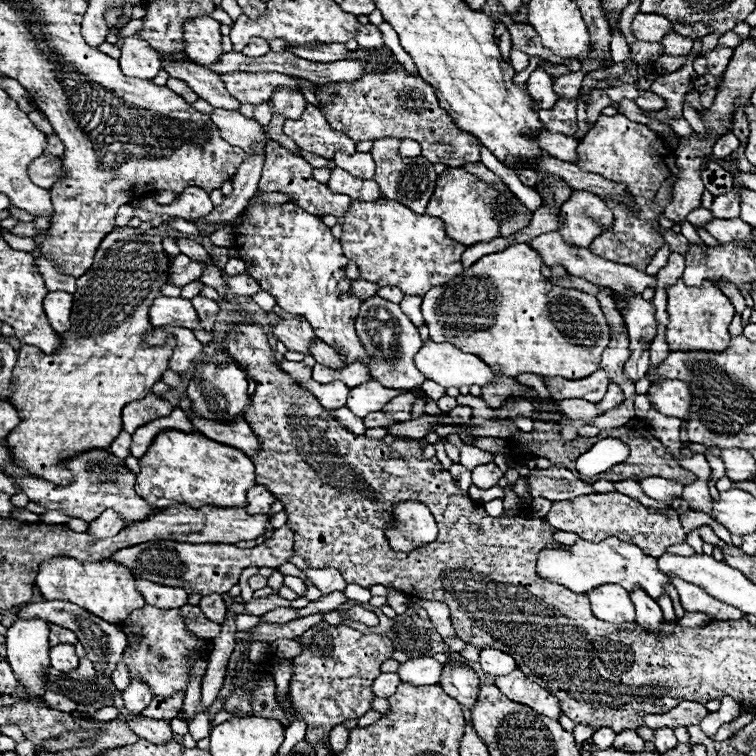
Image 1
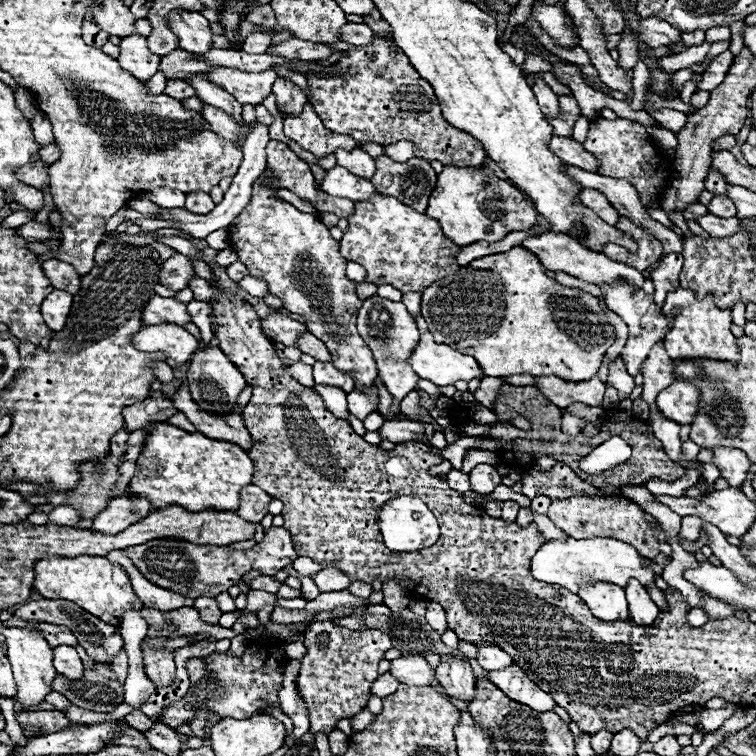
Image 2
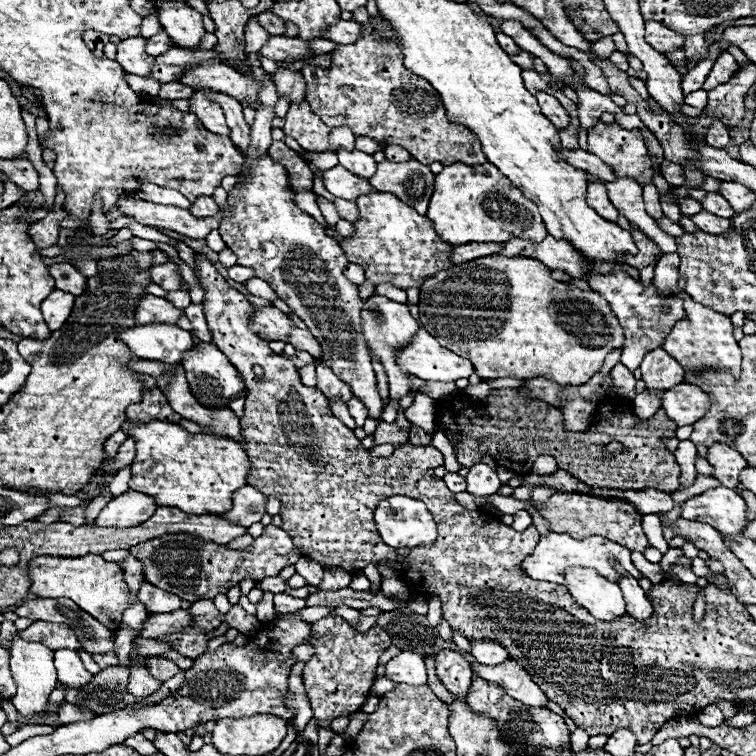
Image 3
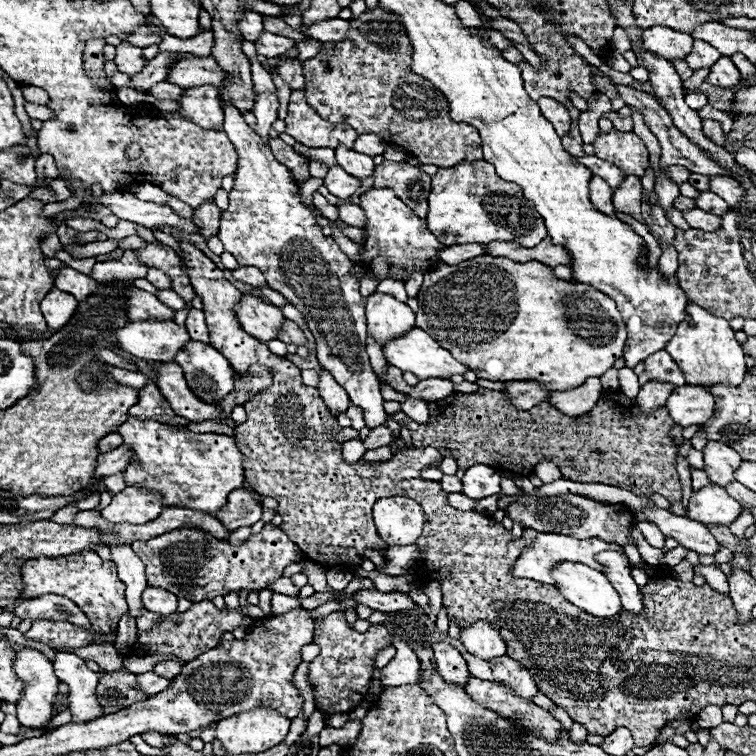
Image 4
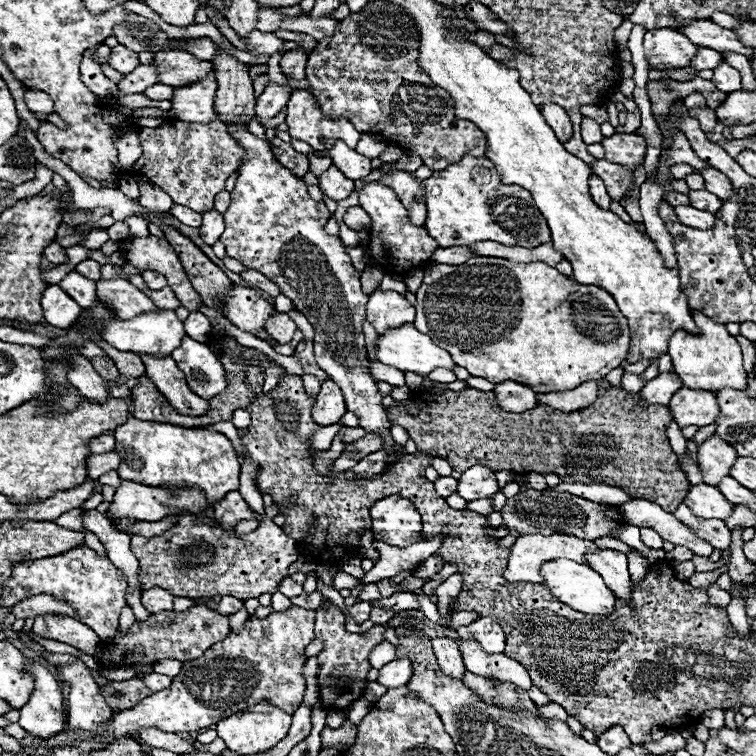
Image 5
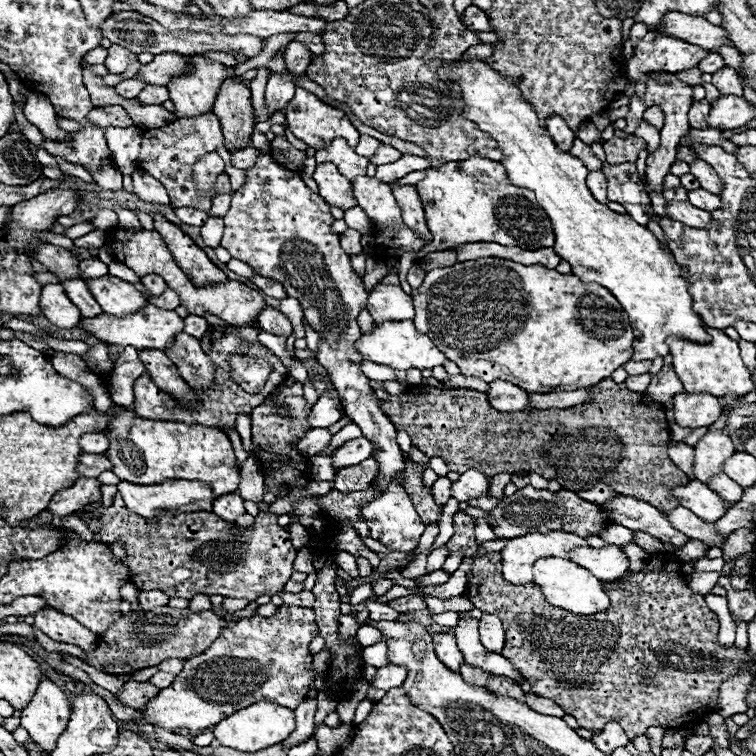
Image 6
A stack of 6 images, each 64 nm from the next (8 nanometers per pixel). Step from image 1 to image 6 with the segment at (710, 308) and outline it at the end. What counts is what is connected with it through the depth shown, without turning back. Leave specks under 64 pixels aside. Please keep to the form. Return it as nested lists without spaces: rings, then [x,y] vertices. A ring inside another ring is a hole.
[[[708,328],[708,334],[712,334],[712,342],[710,344],[694,344],[694,342],[686,342],[686,340],[668,340],[670,344],[670,354],[674,356],[674,370],[680,378],[680,382],[684,384],[684,390],[688,390],[690,394],[700,394],[700,392],[708,392],[712,396],[746,396],[748,392],[754,390],[754,382],[750,380],[750,372],[744,366],[742,358],[740,358],[740,348],[734,340],[730,340],[722,330],[716,328]]]

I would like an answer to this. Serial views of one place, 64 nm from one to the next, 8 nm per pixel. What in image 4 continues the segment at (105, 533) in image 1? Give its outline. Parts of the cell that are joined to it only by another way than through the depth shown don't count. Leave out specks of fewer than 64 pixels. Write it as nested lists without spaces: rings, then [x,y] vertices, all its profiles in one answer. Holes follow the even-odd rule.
[[[126,486],[122,492],[114,494],[112,502],[102,510],[102,518],[112,524],[132,522],[144,524],[154,520],[162,512],[162,496],[152,490],[144,490],[142,486]]]

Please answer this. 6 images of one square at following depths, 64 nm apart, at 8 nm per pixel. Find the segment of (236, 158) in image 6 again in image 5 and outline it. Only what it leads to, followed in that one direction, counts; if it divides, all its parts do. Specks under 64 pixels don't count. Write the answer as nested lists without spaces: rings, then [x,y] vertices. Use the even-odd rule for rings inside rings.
[[[218,118],[208,124],[170,120],[158,128],[142,128],[132,124],[142,142],[142,156],[132,164],[132,174],[146,176],[166,190],[174,204],[206,212],[214,204],[214,196],[226,190],[226,178],[244,164],[246,152],[226,132],[226,124]],[[214,156],[218,164],[214,164]]]

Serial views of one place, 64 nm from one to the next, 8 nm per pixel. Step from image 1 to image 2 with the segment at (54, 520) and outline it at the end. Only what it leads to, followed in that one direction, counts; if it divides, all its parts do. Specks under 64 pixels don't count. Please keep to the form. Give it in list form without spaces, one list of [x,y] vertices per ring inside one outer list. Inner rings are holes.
[[[56,506],[50,512],[50,522],[54,524],[68,524],[68,526],[76,526],[80,522],[80,514],[72,508],[72,506]]]

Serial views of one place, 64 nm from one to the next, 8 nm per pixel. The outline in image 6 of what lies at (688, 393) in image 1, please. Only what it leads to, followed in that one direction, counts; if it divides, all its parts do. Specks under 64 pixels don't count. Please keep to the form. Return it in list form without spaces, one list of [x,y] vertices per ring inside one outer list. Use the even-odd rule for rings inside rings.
[[[676,394],[674,420],[682,428],[702,428],[714,424],[722,414],[722,404],[712,394]]]

